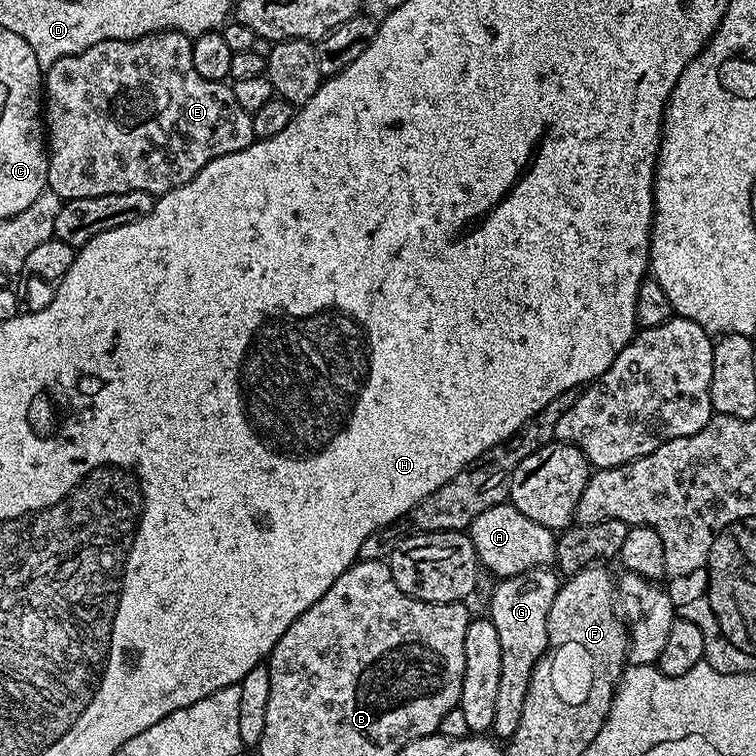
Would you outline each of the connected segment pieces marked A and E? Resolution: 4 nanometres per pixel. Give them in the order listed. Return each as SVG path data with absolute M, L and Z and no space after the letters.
M510 502L482 510L482 514L474 518L470 535L477 561L483 567L485 564L496 578L522 574L530 568L543 568L556 559L556 536L553 529L526 518L526 514L522 514Z
M161 32L146 36L141 40L103 40L100 44L80 52L77 56L63 56L60 61L53 64L46 72L46 143L50 149L48 154L48 188L60 195L61 201L77 200L78 198L94 198L102 194L122 194L123 192L133 192L134 190L142 190L143 192L151 192L153 194L167 194L171 188L182 188L186 182L190 182L199 172L205 171L208 165L216 161L220 156L226 154L234 154L238 150L248 148L256 140L254 134L254 126L252 125L252 113L242 110L242 106L238 106L238 100L234 98L231 87L227 83L219 80L207 80L202 78L192 65L192 40L185 36L183 32Z

